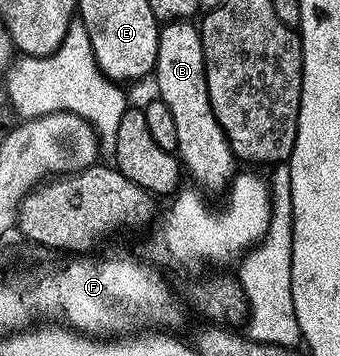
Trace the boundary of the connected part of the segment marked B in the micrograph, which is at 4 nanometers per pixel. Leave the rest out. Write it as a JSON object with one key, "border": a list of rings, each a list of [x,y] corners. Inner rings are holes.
{"border":[[[194,20],[169,21],[160,28],[154,77],[159,88],[158,100],[173,111],[173,123],[177,126],[177,156],[186,176],[188,173],[200,190],[226,190],[236,172],[237,158],[231,152],[221,131],[221,123],[217,123],[217,115],[213,115],[213,107],[209,103],[203,35]]]}

